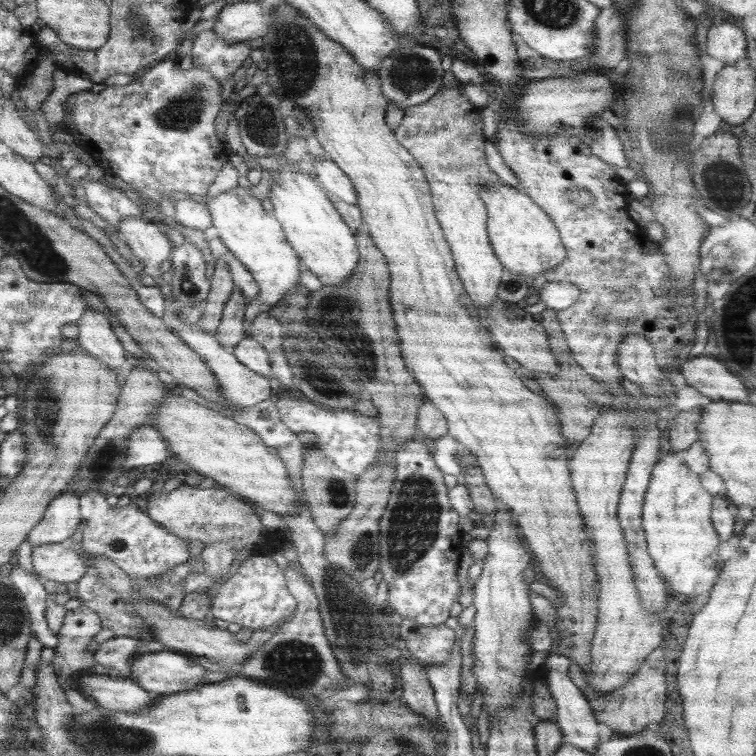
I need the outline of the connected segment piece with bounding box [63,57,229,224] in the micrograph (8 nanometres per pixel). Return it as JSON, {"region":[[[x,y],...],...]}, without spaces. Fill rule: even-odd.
{"region":[[[169,57],[164,59],[162,62],[155,64],[152,68],[147,69],[146,72],[135,76],[132,83],[119,87],[106,87],[104,90],[93,93],[91,90],[80,91],[79,93],[73,93],[68,96],[67,100],[63,105],[64,114],[70,114],[70,124],[71,133],[75,134],[77,139],[77,144],[90,152],[95,159],[97,164],[99,164],[103,170],[109,174],[114,174],[118,176],[120,180],[123,180],[126,184],[134,187],[136,193],[131,194],[142,206],[144,214],[150,221],[161,223],[161,220],[165,218],[165,214],[159,209],[159,203],[168,199],[171,201],[170,195],[174,192],[181,192],[183,195],[194,195],[205,197],[209,190],[209,187],[214,182],[216,175],[220,172],[223,164],[228,160],[229,155],[226,153],[225,145],[218,136],[216,135],[216,129],[214,128],[214,122],[216,122],[216,116],[218,112],[222,110],[222,87],[221,84],[210,74],[205,68],[198,68],[194,66],[187,70],[182,70],[178,64],[176,57]],[[151,202],[152,205],[156,206],[158,210],[151,211],[147,205]]]}

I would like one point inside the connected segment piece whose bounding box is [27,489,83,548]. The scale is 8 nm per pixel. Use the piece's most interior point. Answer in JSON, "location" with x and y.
{"location":[62,517]}

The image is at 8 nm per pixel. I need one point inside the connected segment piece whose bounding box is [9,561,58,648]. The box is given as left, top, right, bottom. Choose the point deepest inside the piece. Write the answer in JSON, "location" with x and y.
{"location":[31,587]}

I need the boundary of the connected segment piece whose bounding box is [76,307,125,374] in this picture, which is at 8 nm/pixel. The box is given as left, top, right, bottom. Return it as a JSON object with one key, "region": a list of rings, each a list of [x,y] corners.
{"region":[[[88,307],[81,316],[80,322],[76,324],[80,326],[80,336],[78,336],[78,344],[94,358],[98,358],[118,372],[121,372],[120,366],[124,360],[124,347],[116,337],[112,330],[112,322],[104,316],[102,312]]]}

